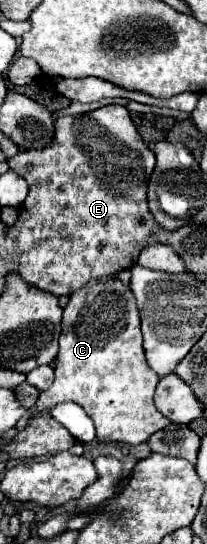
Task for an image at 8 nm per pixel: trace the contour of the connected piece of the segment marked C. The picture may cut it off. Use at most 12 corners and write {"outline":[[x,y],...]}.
{"outline":[[114,276],[70,296],[54,384],[34,414],[76,402],[98,440],[170,424],[134,294]]}

